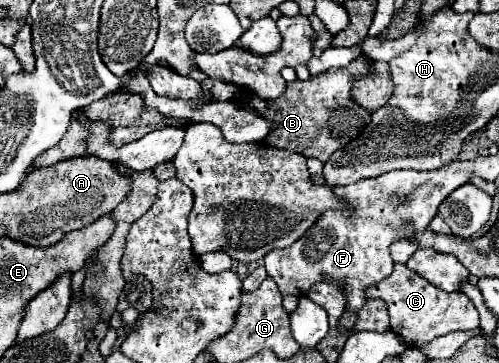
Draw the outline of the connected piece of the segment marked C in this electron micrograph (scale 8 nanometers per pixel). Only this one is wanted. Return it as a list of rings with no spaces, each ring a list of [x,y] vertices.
[[[395,264],[393,274],[371,286],[367,290],[367,298],[381,298],[387,302],[391,316],[391,330],[399,334],[407,344],[421,346],[439,336],[445,336],[455,330],[473,330],[479,328],[479,312],[473,302],[463,292],[443,292],[417,276],[405,264]]]

